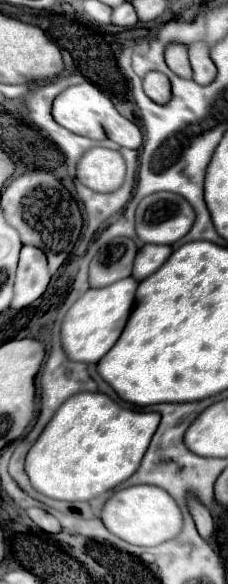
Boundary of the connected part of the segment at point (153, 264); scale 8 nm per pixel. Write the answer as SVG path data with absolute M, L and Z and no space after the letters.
M145 245L139 249L139 255L135 257L135 271L131 277L137 281L147 279L153 275L173 253L173 247L169 245Z

